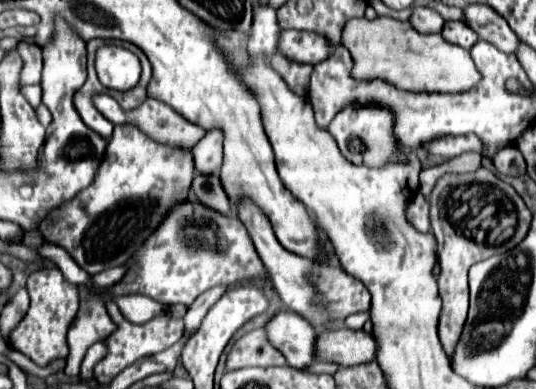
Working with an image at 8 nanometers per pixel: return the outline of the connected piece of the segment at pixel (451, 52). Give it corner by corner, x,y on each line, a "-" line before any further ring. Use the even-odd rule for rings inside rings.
377,16
375,20
351,18
345,22
341,44
353,58
351,76
357,80
385,80
409,92
465,92
481,78
469,50
445,42
439,34
421,34
409,22

